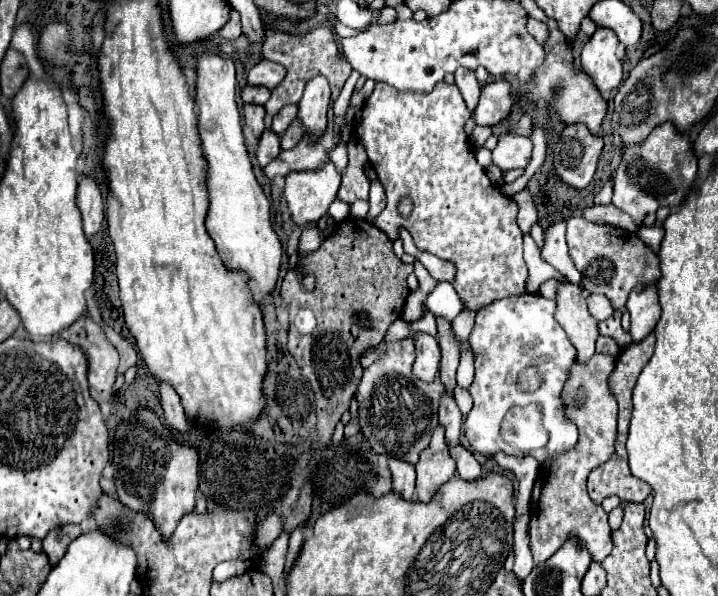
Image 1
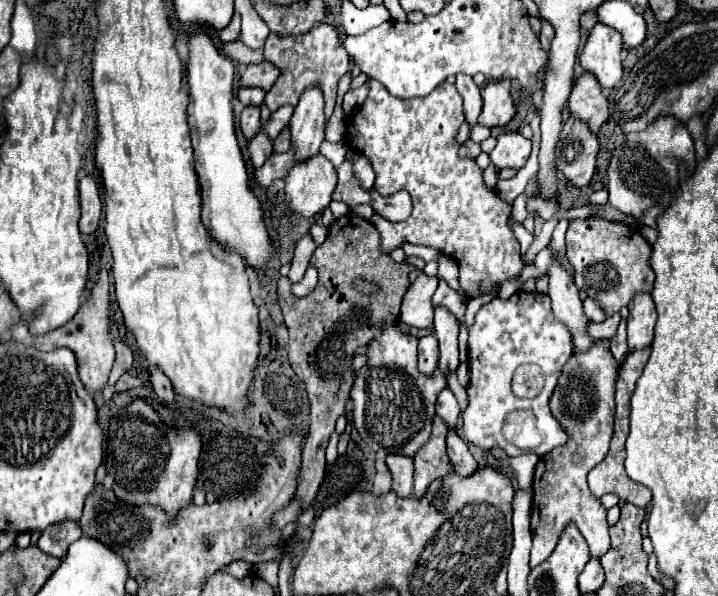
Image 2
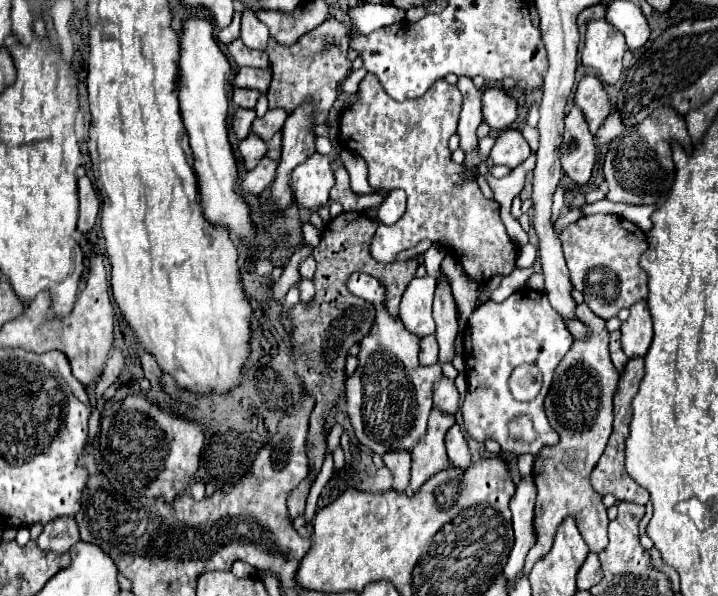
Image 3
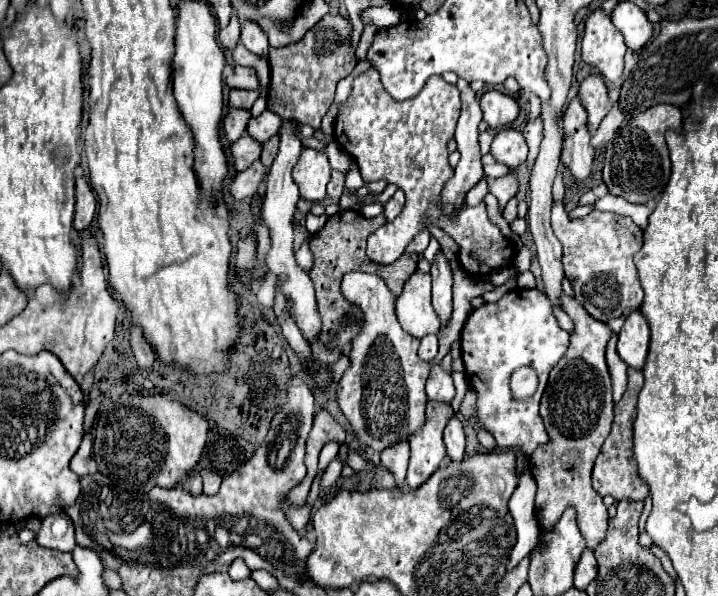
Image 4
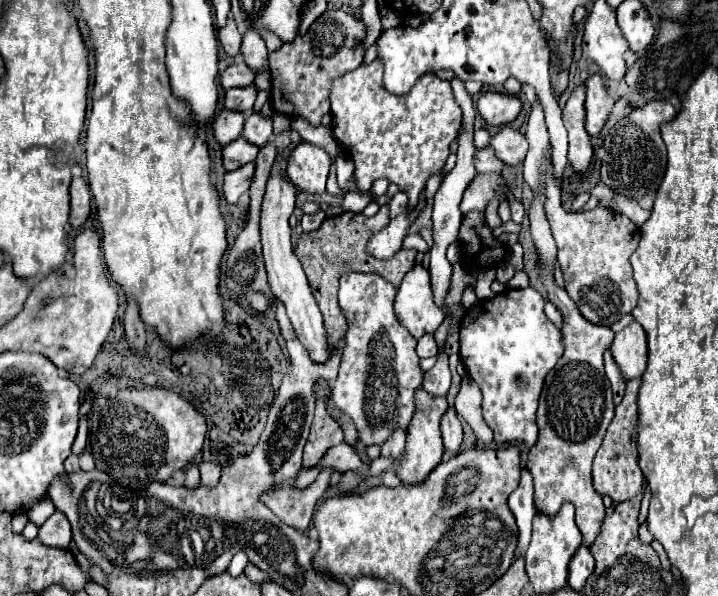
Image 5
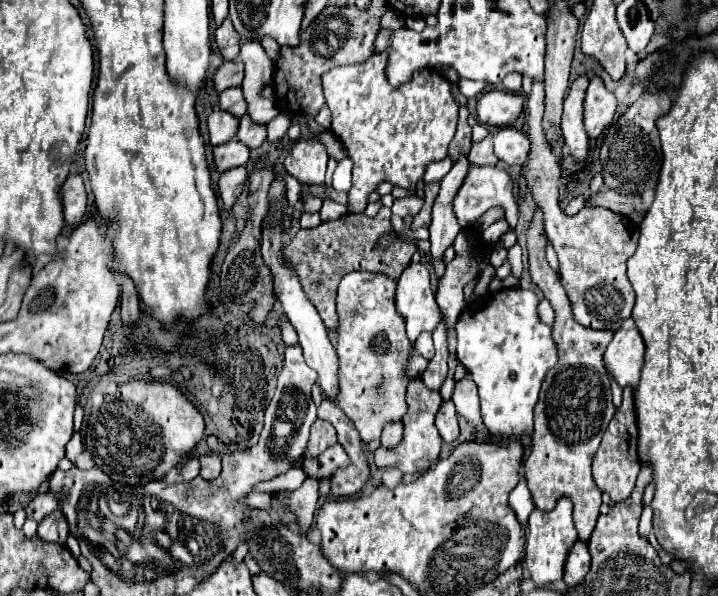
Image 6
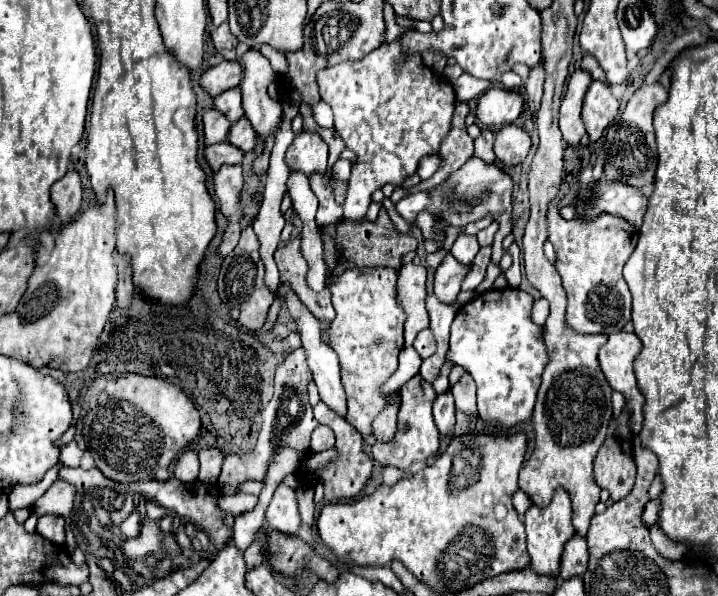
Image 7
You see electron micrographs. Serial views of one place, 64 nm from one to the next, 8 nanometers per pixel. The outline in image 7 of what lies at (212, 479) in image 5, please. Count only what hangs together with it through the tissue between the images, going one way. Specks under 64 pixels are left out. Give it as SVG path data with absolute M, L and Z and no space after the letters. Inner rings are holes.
M204 448L204 450L198 452L198 456L200 456L200 476L198 476L198 480L202 484L214 484L220 476L224 454L218 448Z

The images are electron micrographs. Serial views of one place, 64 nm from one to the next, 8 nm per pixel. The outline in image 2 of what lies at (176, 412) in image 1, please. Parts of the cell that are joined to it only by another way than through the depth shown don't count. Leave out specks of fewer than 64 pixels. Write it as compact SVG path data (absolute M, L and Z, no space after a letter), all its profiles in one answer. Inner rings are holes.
M148 366L148 374L150 374L150 384L156 392L156 396L166 402L166 404L172 404L174 408L174 390L172 390L172 382L164 376L164 372L160 372L158 368L154 366Z

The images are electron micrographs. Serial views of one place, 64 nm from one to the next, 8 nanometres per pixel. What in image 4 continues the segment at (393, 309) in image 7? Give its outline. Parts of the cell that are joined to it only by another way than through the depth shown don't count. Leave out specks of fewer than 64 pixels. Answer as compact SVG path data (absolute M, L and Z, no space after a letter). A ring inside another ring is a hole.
M348 272L342 278L340 288L344 298L362 310L362 328L360 328L360 334L352 338L352 350L348 354L350 366L342 374L340 382L336 384L336 402L344 412L344 416L350 420L358 442L364 446L370 446L376 452L382 452L384 448L392 446L398 440L408 440L410 434L414 434L424 424L424 408L428 400L424 384L426 384L430 366L428 362L422 362L416 354L420 340L416 340L414 336L408 336L408 332L400 328L394 312L396 298L380 276L364 274L364 272Z

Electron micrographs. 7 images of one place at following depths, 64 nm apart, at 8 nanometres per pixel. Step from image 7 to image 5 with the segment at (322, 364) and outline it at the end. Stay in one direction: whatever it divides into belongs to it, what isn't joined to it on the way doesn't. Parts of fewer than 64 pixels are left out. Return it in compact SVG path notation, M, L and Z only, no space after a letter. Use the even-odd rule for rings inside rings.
M282 154L278 156L278 160L274 162L274 170L268 180L268 186L266 186L266 194L264 194L264 202L262 202L262 216L260 216L262 252L264 252L264 262L266 262L266 272L268 272L268 282L270 282L272 294L286 306L286 314L296 330L298 340L308 350L308 356L312 362L326 364L328 358L332 356L332 348L328 346L328 340L326 340L326 328L322 324L320 308L308 288L308 280L304 276L300 260L294 256L292 240L290 240L288 218L294 212L296 192L294 192L294 186L280 176L280 170L286 168L286 160L288 160L288 156L286 158L282 158Z

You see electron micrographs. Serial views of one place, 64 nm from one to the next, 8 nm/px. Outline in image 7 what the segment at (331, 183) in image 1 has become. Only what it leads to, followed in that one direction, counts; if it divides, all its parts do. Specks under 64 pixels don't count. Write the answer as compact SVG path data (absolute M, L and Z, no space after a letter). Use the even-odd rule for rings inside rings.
M302 130L294 136L286 152L286 164L290 170L300 170L306 176L312 172L324 172L328 160L328 146L316 132Z

